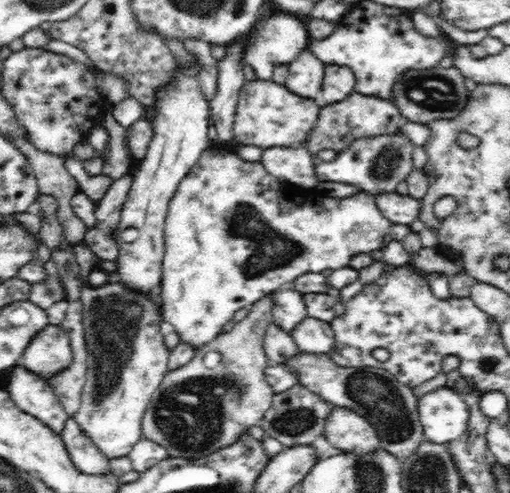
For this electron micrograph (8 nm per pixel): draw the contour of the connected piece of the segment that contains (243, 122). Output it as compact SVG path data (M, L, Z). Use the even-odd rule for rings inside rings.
M273 80L246 81L239 93L233 123L234 144L253 145L262 150L303 145L306 136L316 125L320 108L319 100L300 97Z

